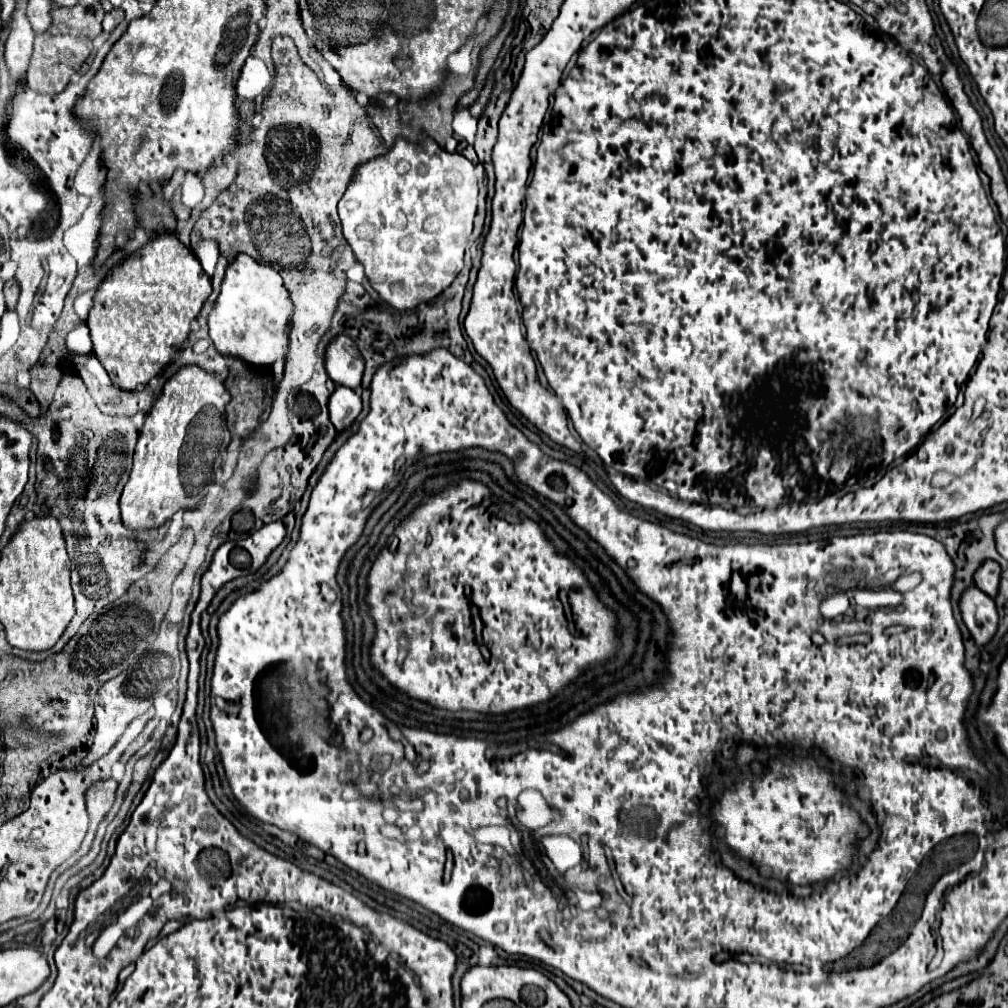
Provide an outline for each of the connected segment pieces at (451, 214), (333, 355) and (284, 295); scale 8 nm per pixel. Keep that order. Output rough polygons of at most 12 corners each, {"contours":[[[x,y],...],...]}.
{"contours":[[[426,132],[354,168],[338,214],[380,298],[462,270],[474,164]],[[348,336],[326,346],[324,368],[336,384],[358,388],[364,360]],[[248,254],[208,314],[218,352],[254,366],[286,358],[292,302]]]}

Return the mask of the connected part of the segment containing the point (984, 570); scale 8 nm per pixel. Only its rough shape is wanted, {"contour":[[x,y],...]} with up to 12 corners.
{"contour":[[994,560],[982,562],[974,584],[988,596],[996,596],[1000,566]]}

